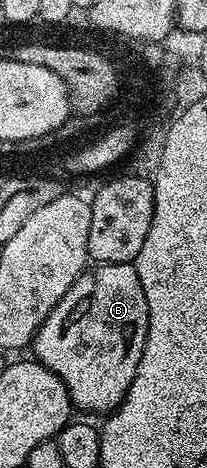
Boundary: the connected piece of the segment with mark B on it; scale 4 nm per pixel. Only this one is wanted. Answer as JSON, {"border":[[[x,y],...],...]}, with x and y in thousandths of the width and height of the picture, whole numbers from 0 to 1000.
{"border":[[[469,564],[411,579],[348,607],[338,622],[319,622],[319,630],[280,639],[261,665],[242,665],[242,673],[155,722],[145,746],[150,752],[174,752],[159,754],[169,769],[198,771],[246,797],[300,810],[372,876],[411,874],[425,882],[517,887],[546,874],[580,872],[609,835],[628,835],[628,818],[647,818],[667,767],[686,767],[710,714],[705,630],[686,622],[686,605],[657,585],[652,564]]]}

